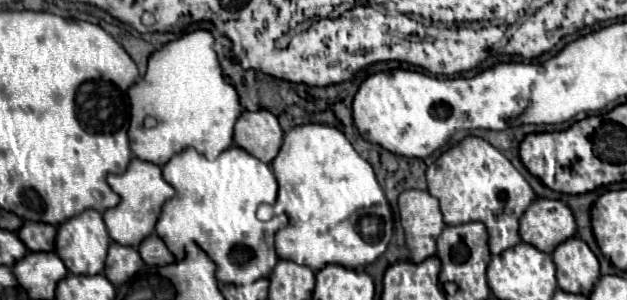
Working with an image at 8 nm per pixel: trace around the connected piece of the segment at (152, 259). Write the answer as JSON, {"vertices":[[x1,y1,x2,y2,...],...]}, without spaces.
{"vertices":[[152,233,148,239,144,239,144,243,140,243,138,251,140,251,140,257,144,259,144,263,148,267,168,265,168,263,174,261,174,255,166,249,164,241,156,233]]}

